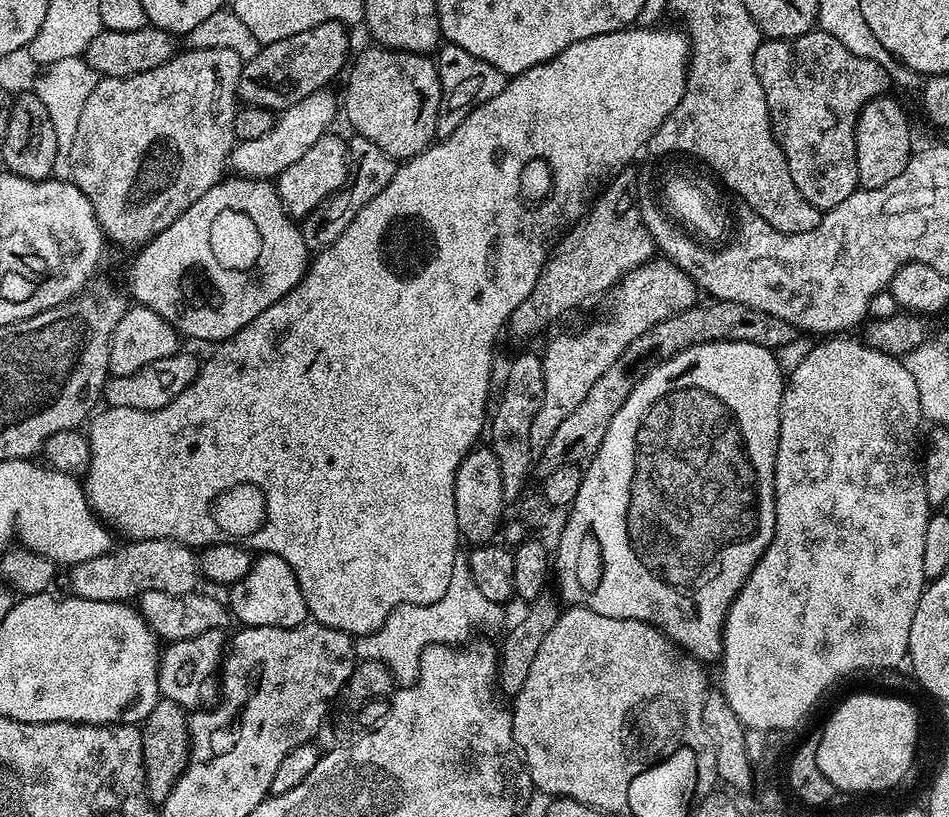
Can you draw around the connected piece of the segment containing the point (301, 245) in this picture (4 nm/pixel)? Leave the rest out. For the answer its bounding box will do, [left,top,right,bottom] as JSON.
[128,179,310,339]

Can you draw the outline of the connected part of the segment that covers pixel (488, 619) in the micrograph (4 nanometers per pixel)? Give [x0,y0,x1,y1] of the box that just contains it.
[354,554,503,686]

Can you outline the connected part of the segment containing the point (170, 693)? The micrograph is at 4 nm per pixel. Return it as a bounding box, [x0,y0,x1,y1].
[158,628,226,710]

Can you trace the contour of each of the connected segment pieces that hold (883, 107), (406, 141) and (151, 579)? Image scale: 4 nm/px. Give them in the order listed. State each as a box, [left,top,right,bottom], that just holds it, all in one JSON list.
[[856,94,912,190],[342,47,442,162],[68,540,200,602]]

